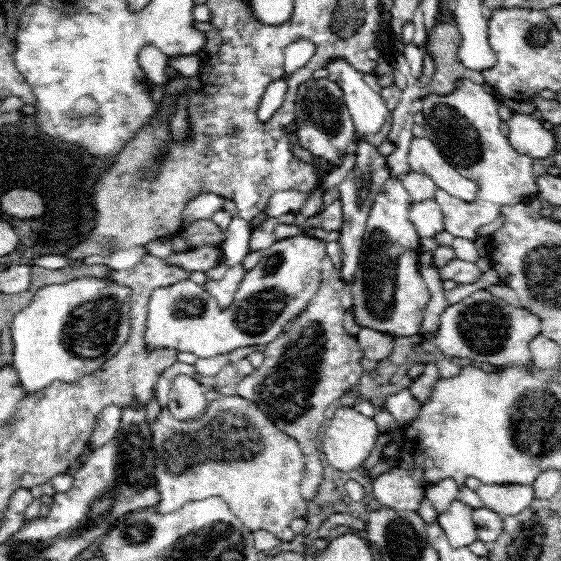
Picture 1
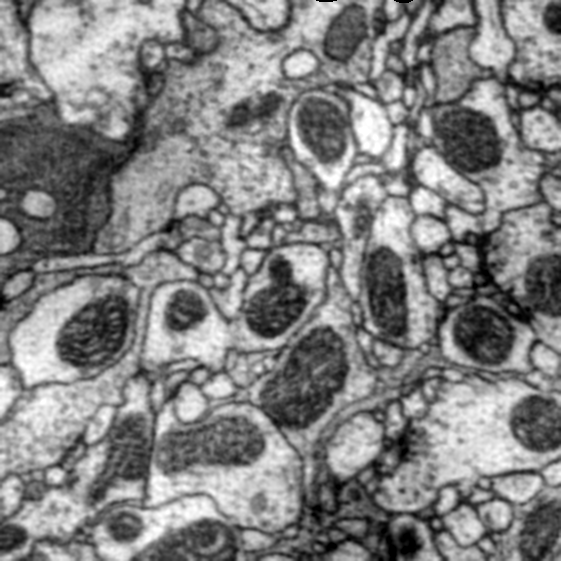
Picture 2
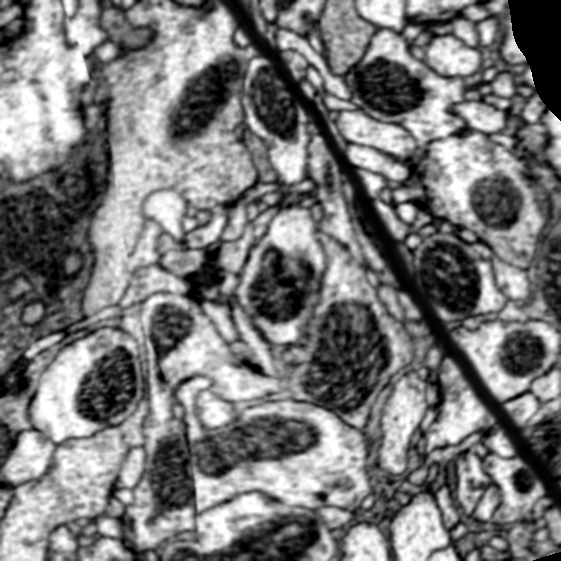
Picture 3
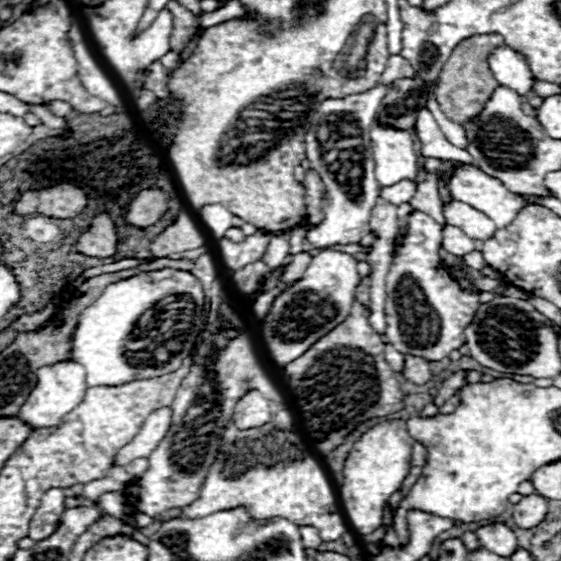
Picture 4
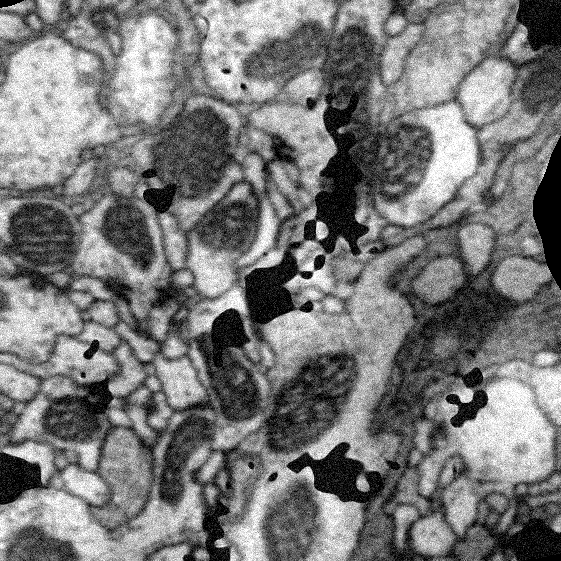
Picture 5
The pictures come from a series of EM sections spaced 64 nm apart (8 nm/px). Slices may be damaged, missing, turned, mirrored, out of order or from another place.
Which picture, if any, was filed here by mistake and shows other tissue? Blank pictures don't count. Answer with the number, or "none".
none

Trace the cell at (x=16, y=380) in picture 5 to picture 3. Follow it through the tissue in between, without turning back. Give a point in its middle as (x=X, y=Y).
(x=481, y=115)

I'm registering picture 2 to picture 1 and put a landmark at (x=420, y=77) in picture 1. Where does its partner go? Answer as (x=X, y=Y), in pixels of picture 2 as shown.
(x=430, y=83)

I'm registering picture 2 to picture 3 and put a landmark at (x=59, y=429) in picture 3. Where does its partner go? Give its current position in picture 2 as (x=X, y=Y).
(x=38, y=364)

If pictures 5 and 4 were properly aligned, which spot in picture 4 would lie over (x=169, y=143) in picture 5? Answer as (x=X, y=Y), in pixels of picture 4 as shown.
(x=359, y=403)

